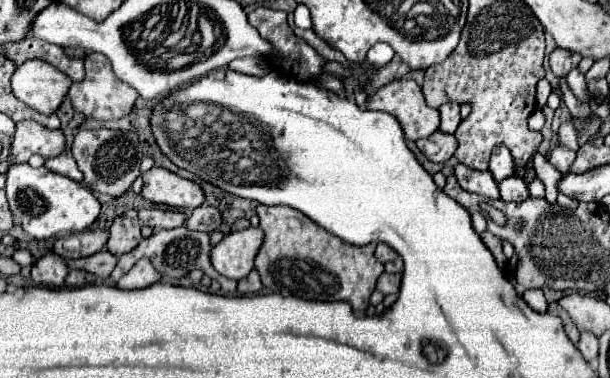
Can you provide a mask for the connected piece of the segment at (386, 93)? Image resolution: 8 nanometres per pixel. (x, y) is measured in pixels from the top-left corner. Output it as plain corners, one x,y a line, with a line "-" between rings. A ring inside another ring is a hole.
401,78
375,90
365,108
393,114
409,140
429,138
439,128
439,112
425,104
421,86
411,78

